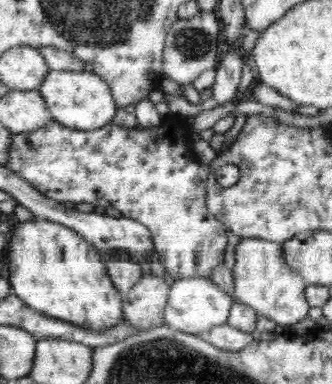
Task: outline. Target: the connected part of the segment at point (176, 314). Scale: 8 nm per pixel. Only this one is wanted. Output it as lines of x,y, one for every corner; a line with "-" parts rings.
210,278
176,279
168,292
168,299
164,308
164,324
173,330
199,335
205,330
210,330
213,326
226,324
234,302
235,298
227,295

